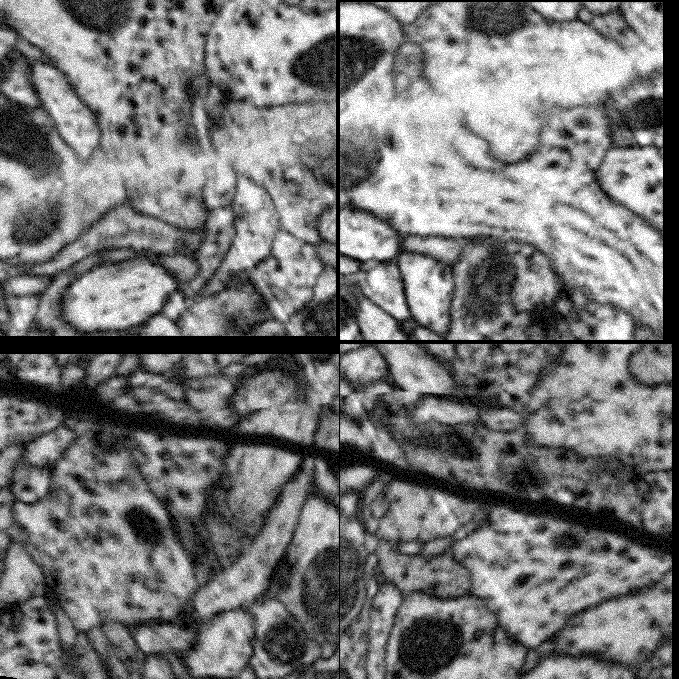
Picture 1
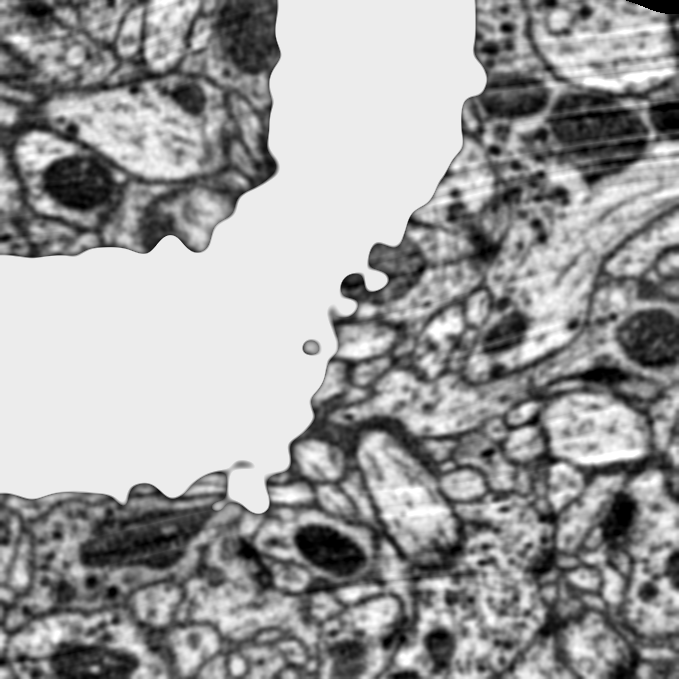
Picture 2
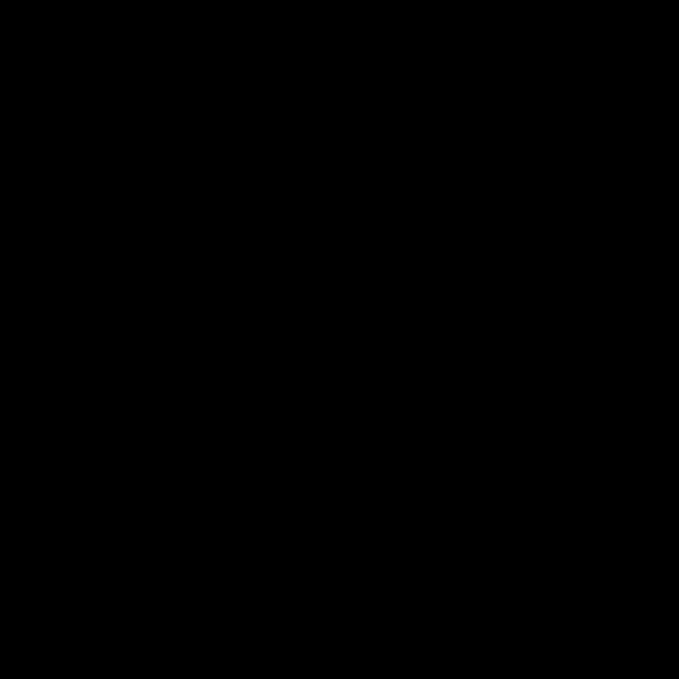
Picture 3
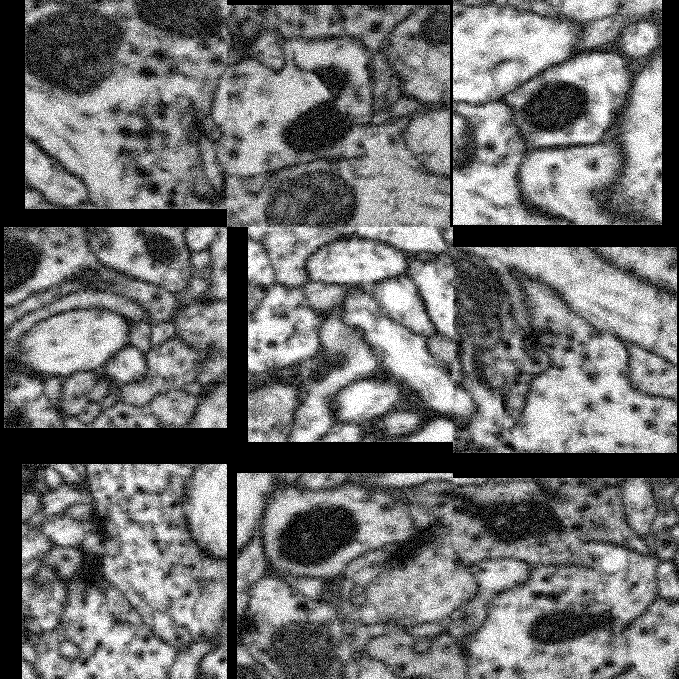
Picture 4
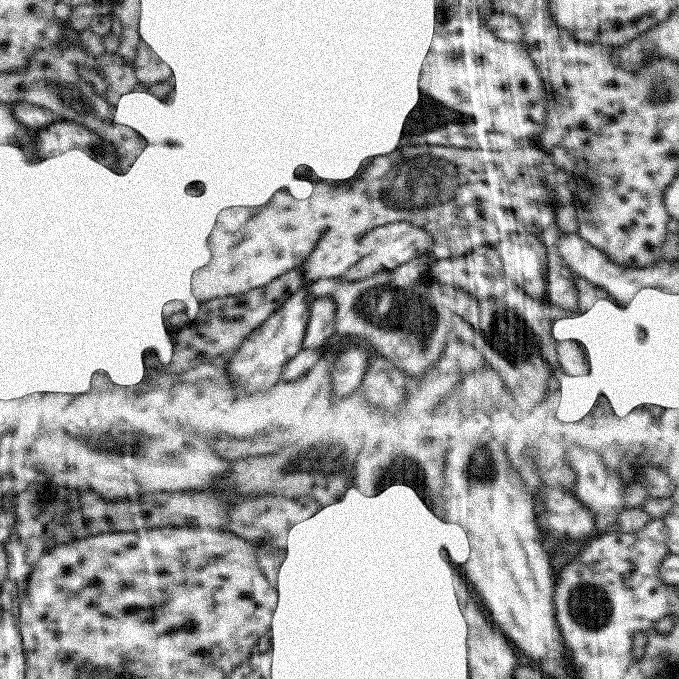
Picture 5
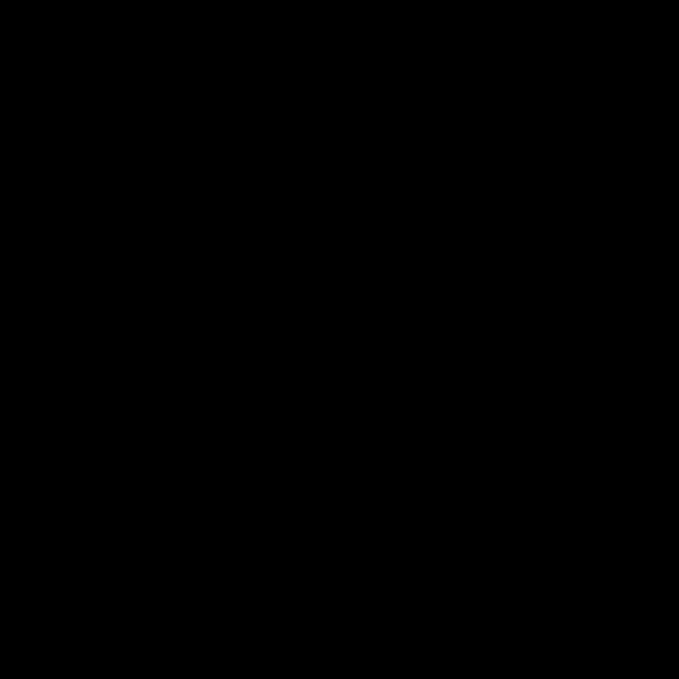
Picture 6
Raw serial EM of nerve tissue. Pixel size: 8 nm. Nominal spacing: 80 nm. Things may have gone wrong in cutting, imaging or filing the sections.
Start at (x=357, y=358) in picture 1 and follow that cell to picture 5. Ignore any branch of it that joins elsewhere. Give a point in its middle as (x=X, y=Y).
(x=349, y=368)

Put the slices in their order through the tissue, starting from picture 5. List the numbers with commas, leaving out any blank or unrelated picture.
5, 1, 4, 2

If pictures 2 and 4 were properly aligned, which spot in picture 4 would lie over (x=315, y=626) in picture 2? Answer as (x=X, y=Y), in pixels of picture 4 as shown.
(x=335, y=613)

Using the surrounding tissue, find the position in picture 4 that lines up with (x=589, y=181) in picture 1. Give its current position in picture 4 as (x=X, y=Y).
(x=525, y=185)

